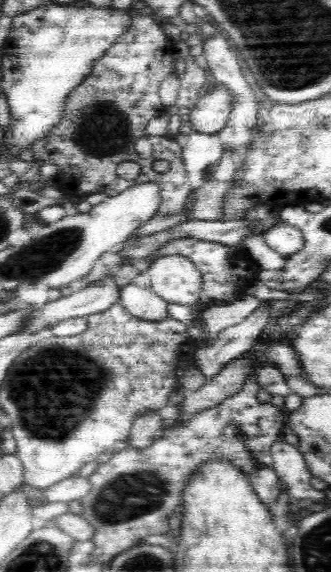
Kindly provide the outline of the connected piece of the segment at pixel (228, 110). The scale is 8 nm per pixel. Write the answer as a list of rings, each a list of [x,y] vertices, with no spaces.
[[[215,83],[214,86],[208,85],[197,101],[195,108],[189,114],[191,119],[187,130],[197,133],[218,133],[226,126],[232,113],[233,96],[223,85]]]

